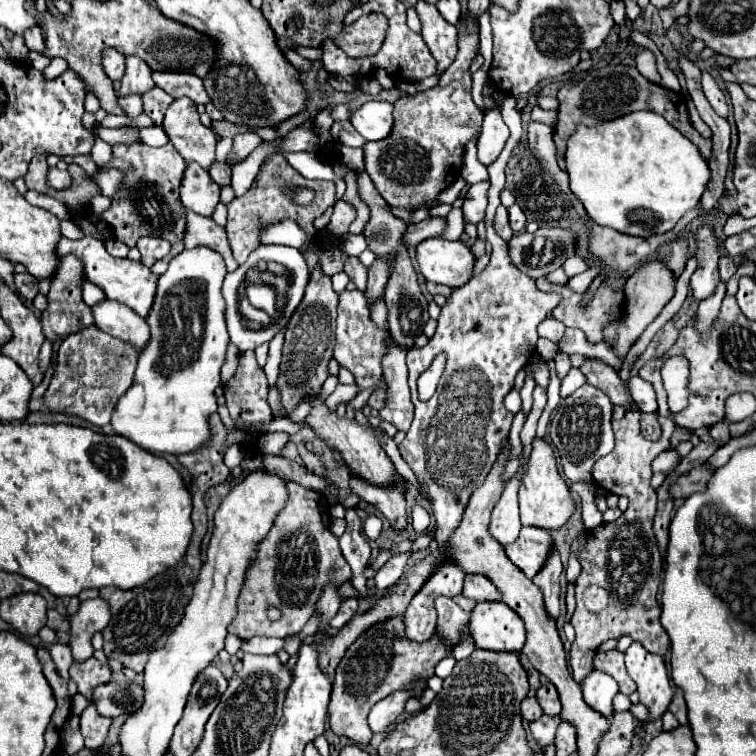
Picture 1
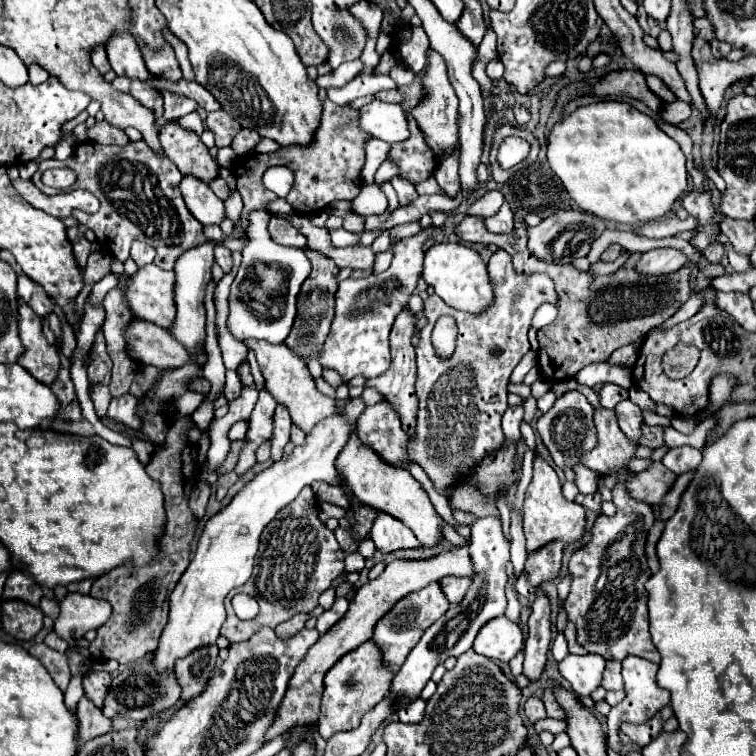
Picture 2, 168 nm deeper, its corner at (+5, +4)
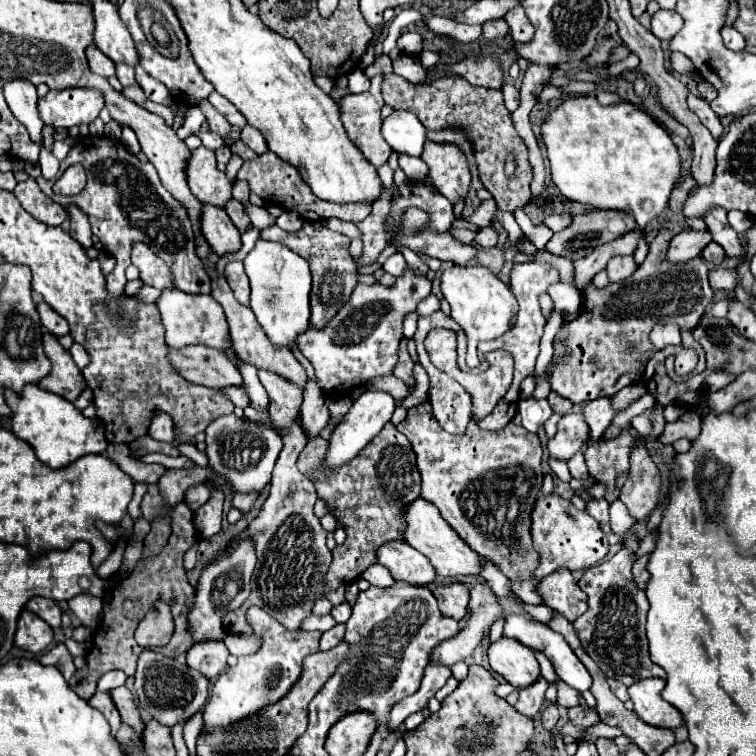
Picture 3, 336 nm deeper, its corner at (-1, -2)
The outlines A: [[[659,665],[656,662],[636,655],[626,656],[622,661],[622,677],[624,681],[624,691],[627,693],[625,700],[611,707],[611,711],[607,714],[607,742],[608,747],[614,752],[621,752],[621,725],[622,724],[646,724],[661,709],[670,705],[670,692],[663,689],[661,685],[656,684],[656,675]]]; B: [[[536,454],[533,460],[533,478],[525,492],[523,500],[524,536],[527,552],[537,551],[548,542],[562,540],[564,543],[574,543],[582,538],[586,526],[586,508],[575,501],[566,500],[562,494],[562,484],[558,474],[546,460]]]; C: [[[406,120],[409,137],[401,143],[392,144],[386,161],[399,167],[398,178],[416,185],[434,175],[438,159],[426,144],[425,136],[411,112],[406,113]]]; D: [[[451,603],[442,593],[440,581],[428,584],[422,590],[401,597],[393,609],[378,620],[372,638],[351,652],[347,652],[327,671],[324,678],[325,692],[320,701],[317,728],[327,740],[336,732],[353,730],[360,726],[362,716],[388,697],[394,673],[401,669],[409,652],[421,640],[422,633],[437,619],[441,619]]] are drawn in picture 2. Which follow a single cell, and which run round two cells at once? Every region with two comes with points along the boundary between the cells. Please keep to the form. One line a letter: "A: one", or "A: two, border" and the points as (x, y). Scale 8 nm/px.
A: one
B: one
C: one
D: two, border (372, 638), (380, 648), (382, 660), (394, 672)

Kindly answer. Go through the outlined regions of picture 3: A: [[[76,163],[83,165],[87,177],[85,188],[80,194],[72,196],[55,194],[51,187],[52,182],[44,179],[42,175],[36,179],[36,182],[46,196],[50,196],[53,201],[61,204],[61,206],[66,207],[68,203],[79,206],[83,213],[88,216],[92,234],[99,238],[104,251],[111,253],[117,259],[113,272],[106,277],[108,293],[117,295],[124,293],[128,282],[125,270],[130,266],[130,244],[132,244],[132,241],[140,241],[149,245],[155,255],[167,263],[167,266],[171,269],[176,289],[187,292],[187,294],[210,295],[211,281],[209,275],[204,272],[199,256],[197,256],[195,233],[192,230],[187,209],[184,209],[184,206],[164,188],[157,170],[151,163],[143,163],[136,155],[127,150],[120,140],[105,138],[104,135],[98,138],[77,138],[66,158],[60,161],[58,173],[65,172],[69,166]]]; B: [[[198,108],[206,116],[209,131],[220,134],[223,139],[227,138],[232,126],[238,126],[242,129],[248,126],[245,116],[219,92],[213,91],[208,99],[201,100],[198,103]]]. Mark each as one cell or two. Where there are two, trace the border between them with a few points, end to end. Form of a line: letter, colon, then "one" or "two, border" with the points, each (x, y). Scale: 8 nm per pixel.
A: one
B: two, border (209, 99), (209, 102), (232, 125)

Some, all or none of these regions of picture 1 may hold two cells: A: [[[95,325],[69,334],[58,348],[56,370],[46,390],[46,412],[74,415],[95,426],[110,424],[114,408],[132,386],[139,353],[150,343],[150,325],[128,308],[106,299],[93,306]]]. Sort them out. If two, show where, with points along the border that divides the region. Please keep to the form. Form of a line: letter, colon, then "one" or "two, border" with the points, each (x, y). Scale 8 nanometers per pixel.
A: two, border (94, 325), (115, 338), (128, 343), (138, 353)

